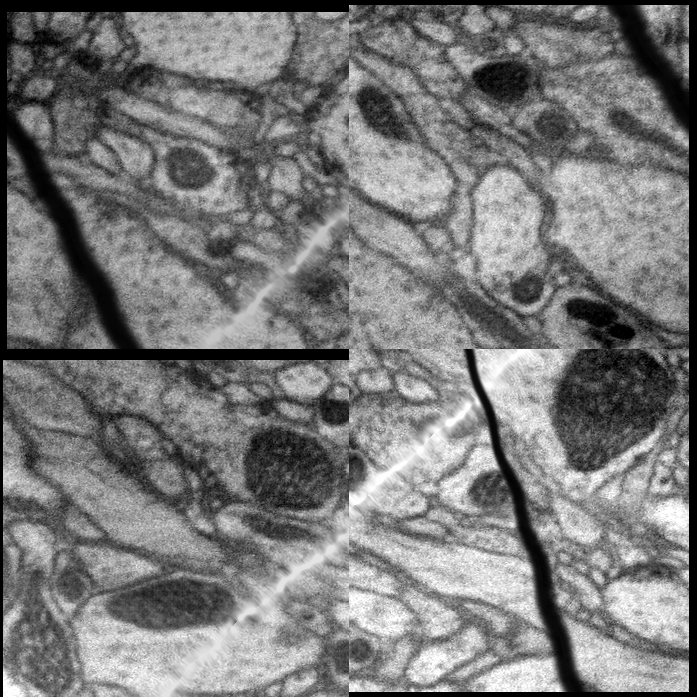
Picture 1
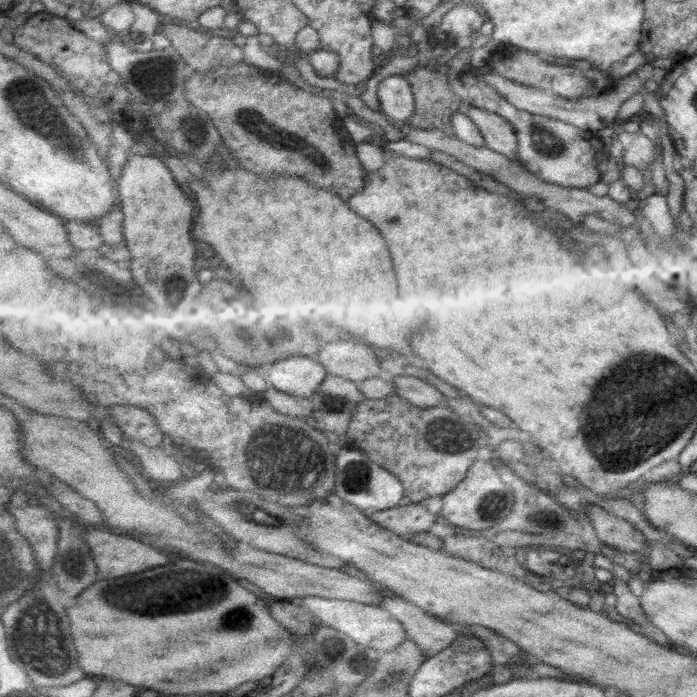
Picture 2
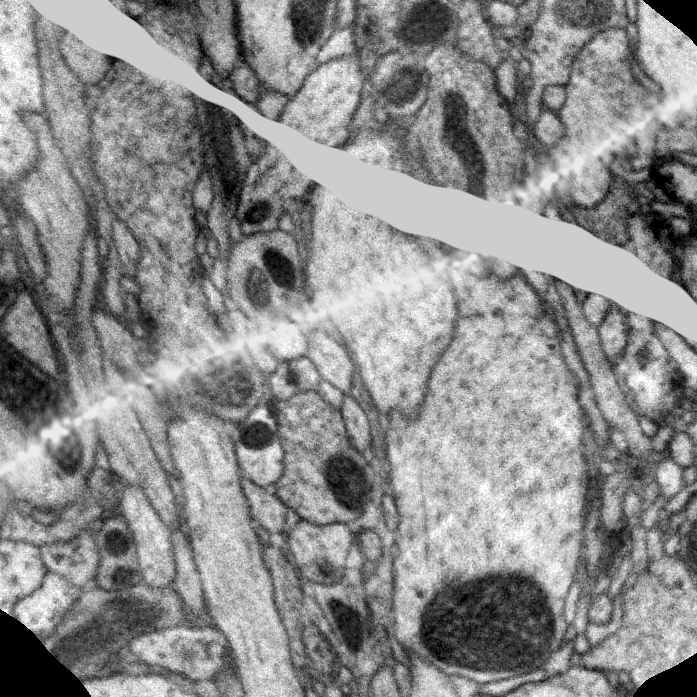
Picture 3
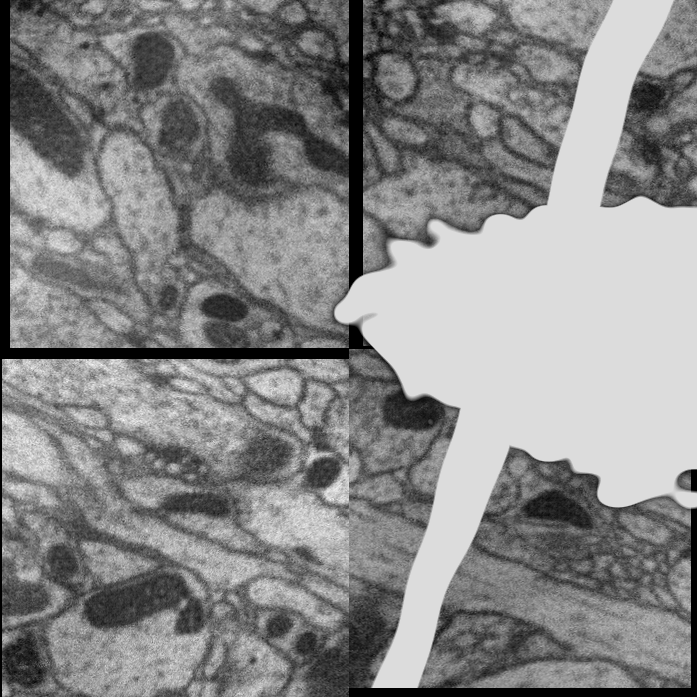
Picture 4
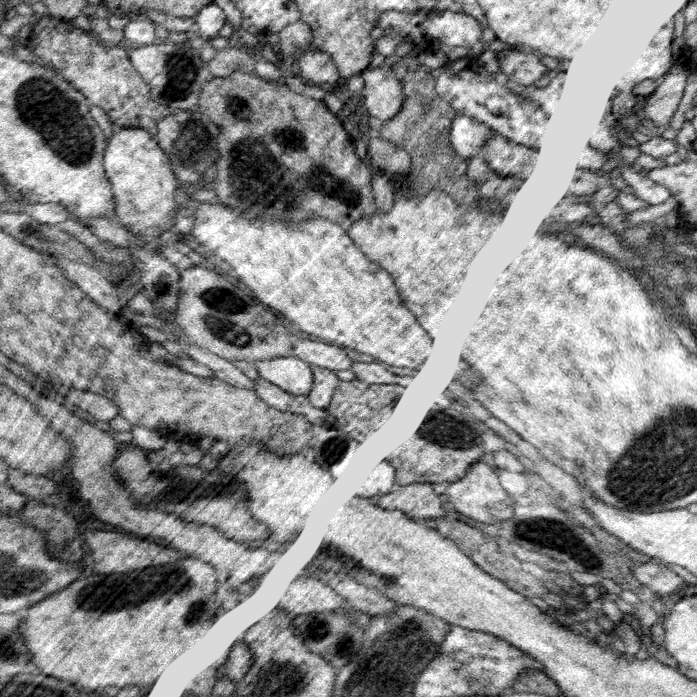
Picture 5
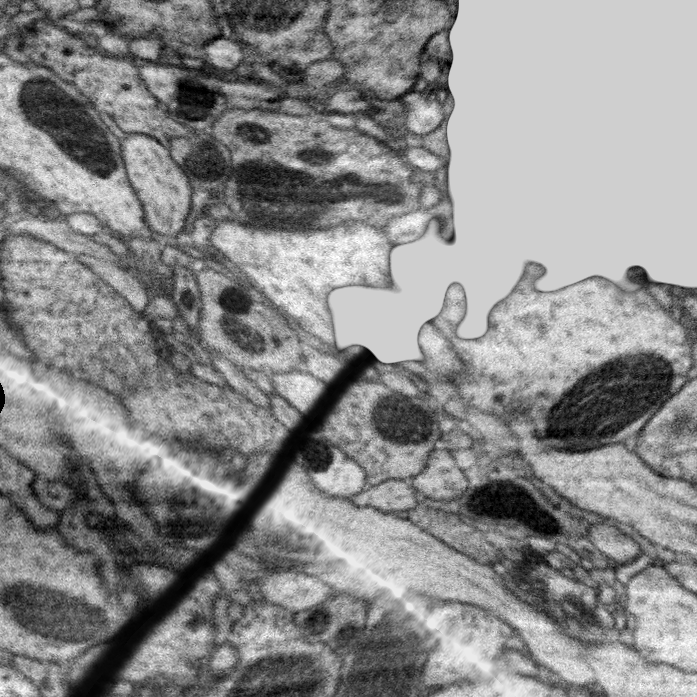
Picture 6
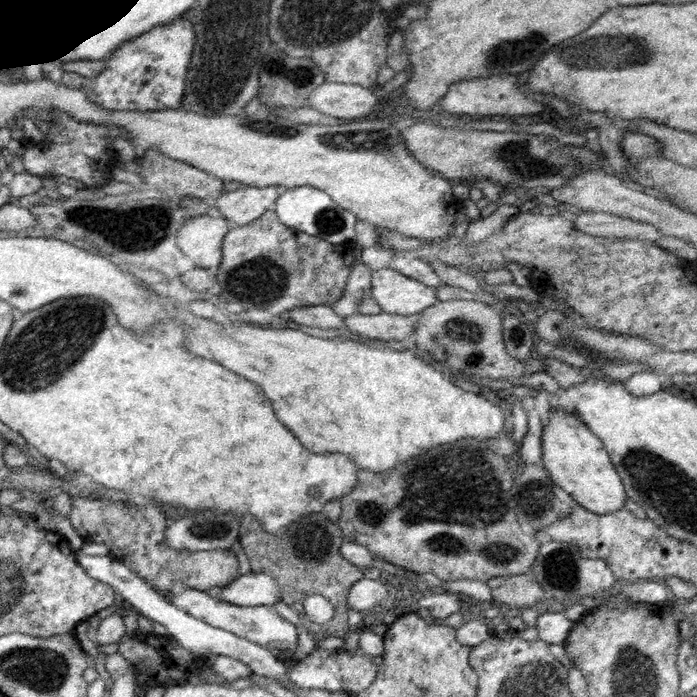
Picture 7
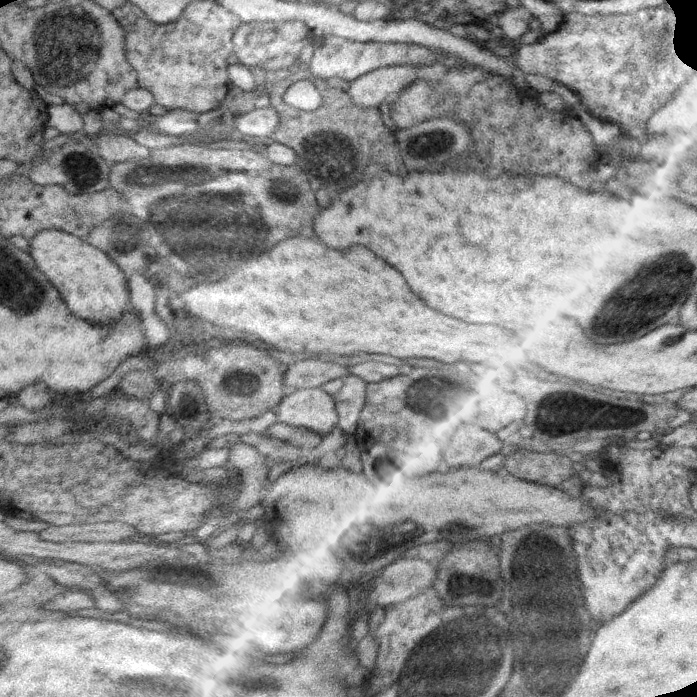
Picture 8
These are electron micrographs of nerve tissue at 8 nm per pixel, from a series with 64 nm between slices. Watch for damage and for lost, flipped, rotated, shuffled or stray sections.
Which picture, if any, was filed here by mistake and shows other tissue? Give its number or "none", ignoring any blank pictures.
none

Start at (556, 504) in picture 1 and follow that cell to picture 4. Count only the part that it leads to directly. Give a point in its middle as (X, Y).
(651, 531)

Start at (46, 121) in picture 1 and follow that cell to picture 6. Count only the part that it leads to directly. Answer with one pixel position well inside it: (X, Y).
(426, 115)

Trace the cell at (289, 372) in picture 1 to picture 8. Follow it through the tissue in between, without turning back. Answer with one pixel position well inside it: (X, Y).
(315, 408)

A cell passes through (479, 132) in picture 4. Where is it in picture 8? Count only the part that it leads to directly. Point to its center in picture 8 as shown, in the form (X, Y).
(382, 86)

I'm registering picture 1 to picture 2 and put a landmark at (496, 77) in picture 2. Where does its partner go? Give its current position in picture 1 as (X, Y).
(138, 102)

